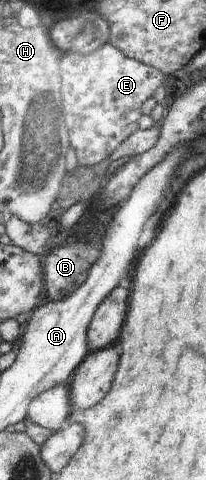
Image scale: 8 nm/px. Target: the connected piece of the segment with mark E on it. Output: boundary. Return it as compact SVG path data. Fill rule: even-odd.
M108 43L87 54L65 52L64 57L60 59L60 75L62 75L60 93L63 93L64 123L68 125L68 143L74 151L77 165L84 165L84 167L92 167L96 163L106 161L122 141L138 129L140 105L162 86L164 76L161 71L152 66L127 58Z

